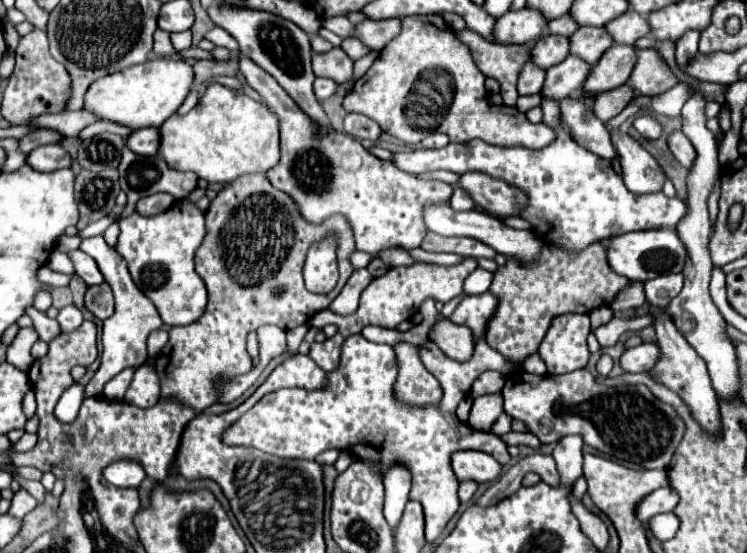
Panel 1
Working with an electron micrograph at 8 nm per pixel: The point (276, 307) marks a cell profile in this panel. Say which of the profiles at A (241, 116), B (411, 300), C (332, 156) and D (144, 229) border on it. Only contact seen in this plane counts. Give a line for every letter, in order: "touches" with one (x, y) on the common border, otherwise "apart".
A: touches (245, 174)
B: touches (315, 314)
C: touches (305, 218)
D: touches (200, 277)

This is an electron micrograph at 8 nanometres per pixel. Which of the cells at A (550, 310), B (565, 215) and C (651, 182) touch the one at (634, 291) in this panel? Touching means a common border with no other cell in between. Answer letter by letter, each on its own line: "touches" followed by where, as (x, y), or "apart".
A: touches (618, 292)
B: apart
C: apart

